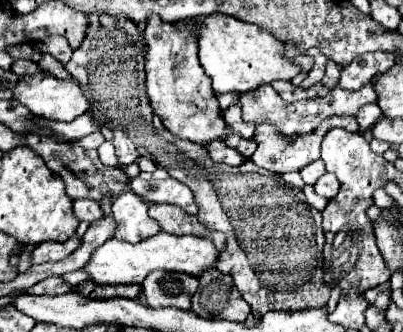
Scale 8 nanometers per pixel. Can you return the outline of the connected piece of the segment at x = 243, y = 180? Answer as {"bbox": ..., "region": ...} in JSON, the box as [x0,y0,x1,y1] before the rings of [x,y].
{"bbox":[65,16,329,316],"region":[[[89,16],[91,26],[83,44],[73,52],[73,58],[65,64],[67,72],[73,78],[83,82],[83,90],[91,94],[91,110],[99,122],[107,128],[123,128],[131,134],[141,156],[151,156],[151,160],[171,172],[169,176],[187,184],[195,194],[195,204],[199,206],[197,218],[209,228],[223,232],[227,238],[227,248],[217,258],[215,268],[219,272],[227,272],[233,276],[237,290],[243,300],[249,302],[255,316],[263,316],[269,310],[297,312],[297,310],[315,310],[323,308],[329,300],[327,286],[323,286],[323,228],[321,228],[321,212],[311,208],[305,202],[301,188],[285,184],[281,176],[271,174],[251,160],[239,166],[223,166],[209,158],[207,150],[193,142],[183,142],[169,134],[167,130],[155,130],[151,124],[151,106],[145,94],[145,42],[135,34],[135,22],[119,16]]]}

